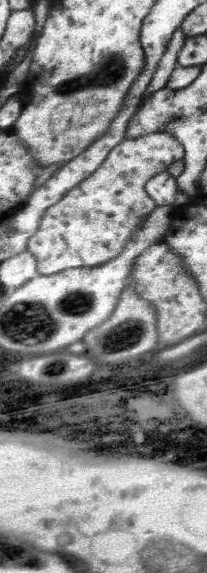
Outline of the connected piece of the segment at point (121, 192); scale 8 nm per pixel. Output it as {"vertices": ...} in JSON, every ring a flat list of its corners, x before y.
{"vertices":[[156,132,150,135,124,139,113,147,106,159,90,177,81,181,74,189,67,191,58,203,48,207,40,218,38,231,29,239,27,251,37,261,37,273,52,275,66,269,88,266,102,266,110,259,118,257,136,232,155,208,154,200,145,192,145,183,155,175,167,171,167,167,184,157,183,145,168,132]]}

